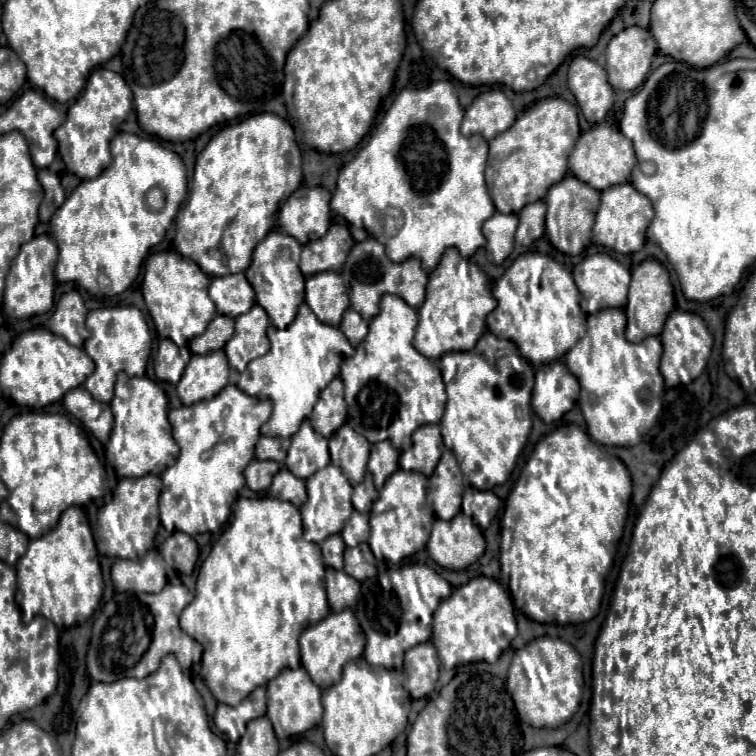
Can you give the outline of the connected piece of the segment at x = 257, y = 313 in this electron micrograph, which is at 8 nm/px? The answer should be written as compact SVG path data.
M254 305L252 311L236 317L234 337L224 347L230 369L242 373L252 359L268 351L270 341L266 337L266 327L268 315L260 305Z

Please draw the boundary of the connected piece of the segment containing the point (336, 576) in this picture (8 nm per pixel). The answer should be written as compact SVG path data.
M332 567L326 569L326 591L328 591L328 603L332 611L344 611L356 605L360 583L352 579L344 571L336 571Z

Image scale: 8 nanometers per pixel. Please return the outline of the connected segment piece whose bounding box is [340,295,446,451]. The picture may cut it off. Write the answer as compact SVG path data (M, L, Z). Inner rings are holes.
M384 295L380 301L380 313L370 321L370 333L356 349L356 355L344 359L340 371L346 401L350 401L352 393L354 397L364 397L364 391L372 391L374 401L382 401L380 409L390 417L388 429L382 431L384 435L388 433L388 439L382 441L392 441L398 451L412 447L414 429L426 423L440 423L446 407L446 390L440 369L412 345L416 323L418 311L414 307L404 303L398 295Z

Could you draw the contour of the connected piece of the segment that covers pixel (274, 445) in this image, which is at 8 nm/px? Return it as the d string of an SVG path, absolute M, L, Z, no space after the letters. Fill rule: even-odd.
M262 435L256 443L256 459L272 459L276 463L284 463L286 453L288 453L290 441L288 439L280 439L280 437L268 437Z

